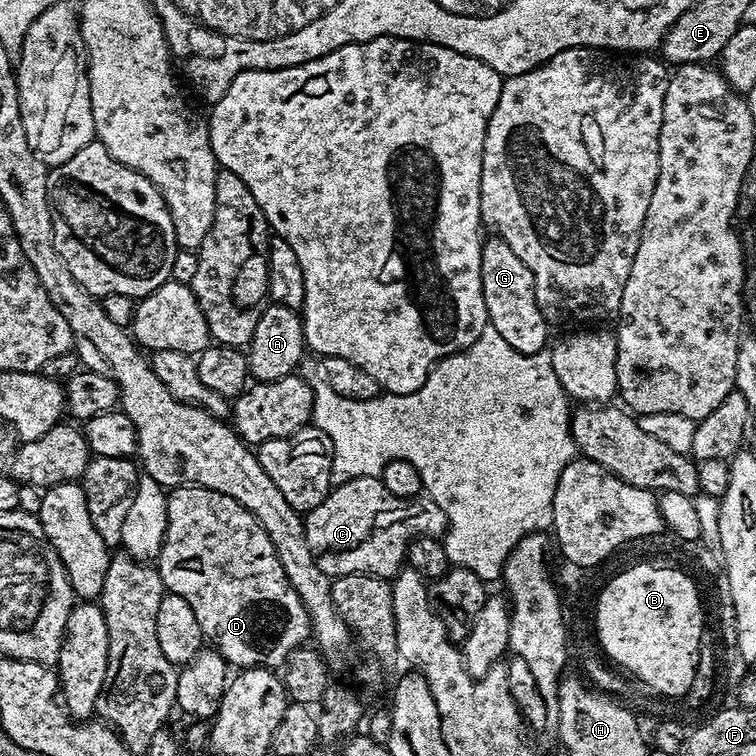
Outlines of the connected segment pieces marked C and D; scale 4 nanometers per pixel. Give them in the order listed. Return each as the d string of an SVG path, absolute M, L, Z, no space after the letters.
M363 476L336 484L327 498L314 510L304 516L306 542L310 542L310 550L316 555L316 565L322 574L330 578L346 574L366 574L367 576L395 577L405 567L408 555L408 544L419 536L443 537L448 531L448 516L427 494L398 498L386 490L379 476Z
M195 486L173 488L168 492L166 534L158 567L165 589L190 602L190 610L194 610L194 618L198 618L198 626L202 626L205 641L237 669L279 669L287 663L288 655L311 637L312 623L306 606L302 606L298 590L290 586L266 530L262 530L254 514L226 494Z

